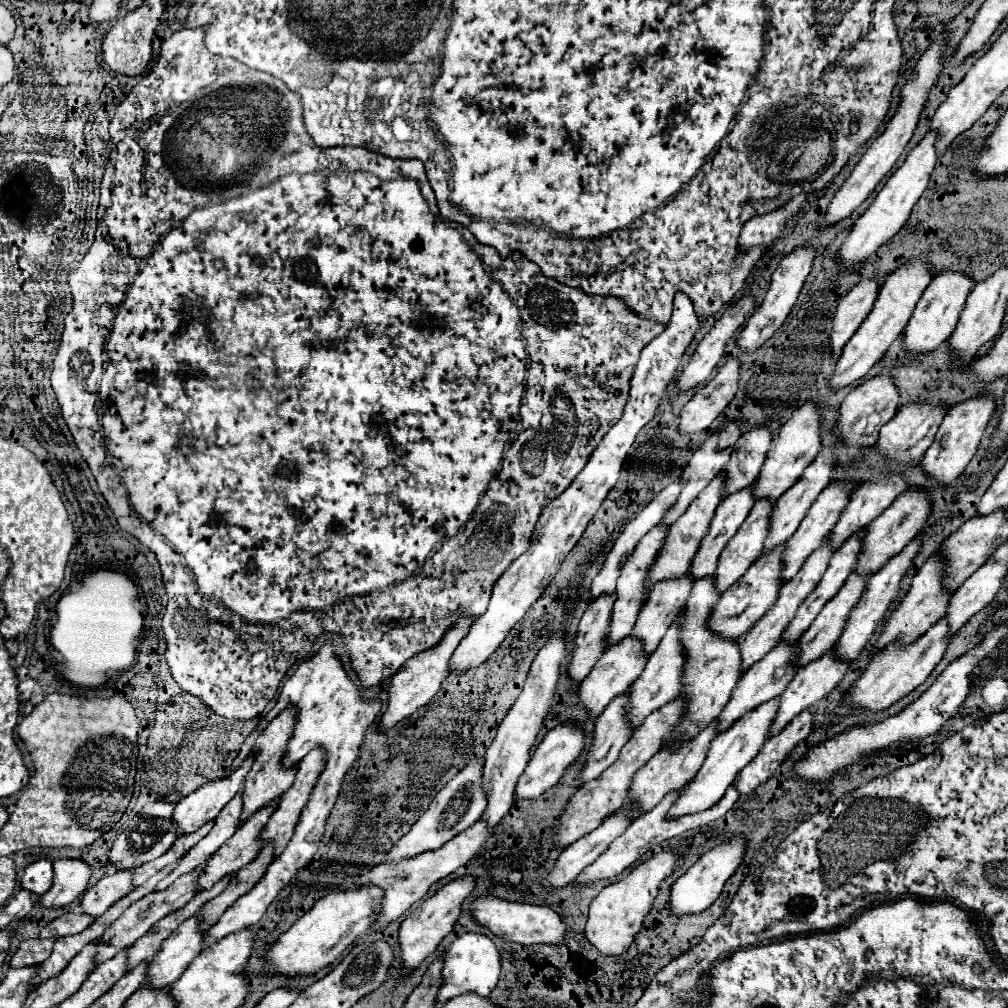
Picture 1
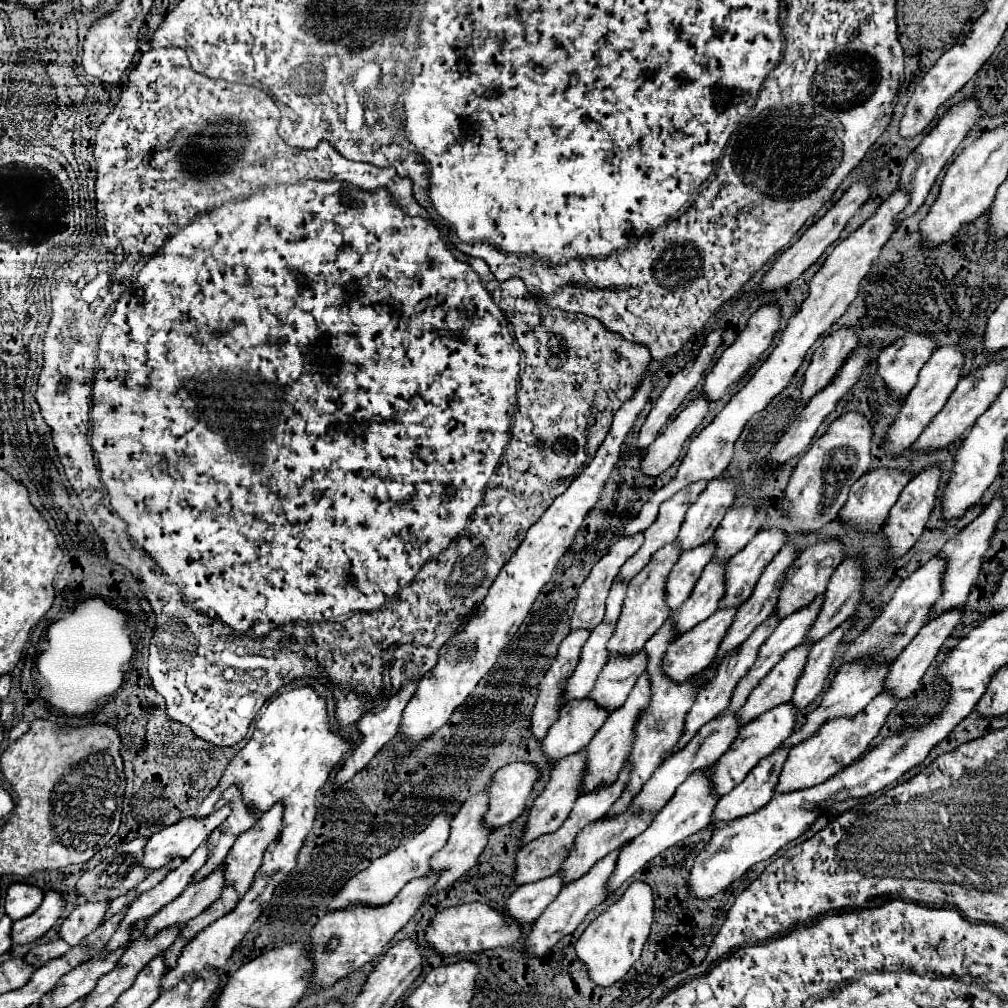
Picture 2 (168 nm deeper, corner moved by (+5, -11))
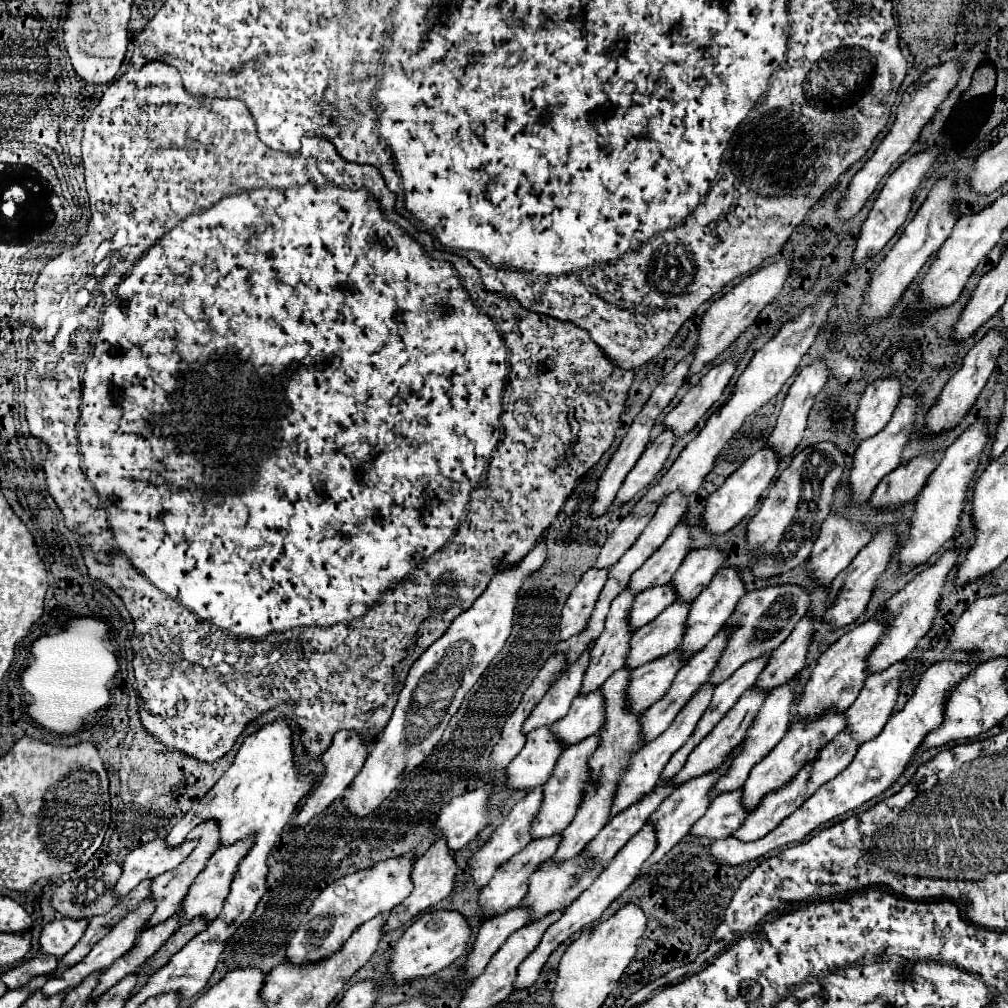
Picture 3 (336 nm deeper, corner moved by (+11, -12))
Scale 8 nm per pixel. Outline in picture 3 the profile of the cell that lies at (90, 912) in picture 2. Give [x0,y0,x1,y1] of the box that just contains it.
[39,917,87,957]

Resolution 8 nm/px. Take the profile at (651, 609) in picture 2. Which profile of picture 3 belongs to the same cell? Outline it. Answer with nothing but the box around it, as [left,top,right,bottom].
[581,589,633,695]

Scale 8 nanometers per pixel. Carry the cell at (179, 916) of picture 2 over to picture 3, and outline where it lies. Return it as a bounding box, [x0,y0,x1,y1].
[91,915,181,1001]

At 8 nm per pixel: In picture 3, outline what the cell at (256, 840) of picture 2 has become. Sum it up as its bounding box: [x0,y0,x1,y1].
[179,839,251,923]

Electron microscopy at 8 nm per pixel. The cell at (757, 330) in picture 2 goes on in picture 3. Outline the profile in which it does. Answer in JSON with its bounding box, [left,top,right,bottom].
[663,359,735,439]

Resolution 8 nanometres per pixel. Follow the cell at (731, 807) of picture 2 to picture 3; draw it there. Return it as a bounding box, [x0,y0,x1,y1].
[689,791,747,839]

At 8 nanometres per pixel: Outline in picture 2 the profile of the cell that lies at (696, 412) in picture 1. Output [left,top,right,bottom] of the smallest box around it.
[643,396,713,476]

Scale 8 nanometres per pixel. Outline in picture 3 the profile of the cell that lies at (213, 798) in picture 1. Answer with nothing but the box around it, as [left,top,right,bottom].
[113,839,195,899]

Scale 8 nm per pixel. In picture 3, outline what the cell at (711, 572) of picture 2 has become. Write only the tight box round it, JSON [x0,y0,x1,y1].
[623,601,691,669]

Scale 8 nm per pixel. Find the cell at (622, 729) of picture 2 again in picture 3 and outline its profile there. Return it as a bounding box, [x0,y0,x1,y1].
[531,735,599,839]

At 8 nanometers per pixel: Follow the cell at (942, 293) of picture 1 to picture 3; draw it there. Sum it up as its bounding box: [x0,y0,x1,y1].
[853,377,901,443]

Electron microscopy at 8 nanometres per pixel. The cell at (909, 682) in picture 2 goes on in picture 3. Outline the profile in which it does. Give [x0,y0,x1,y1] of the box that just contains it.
[845,663,905,745]

